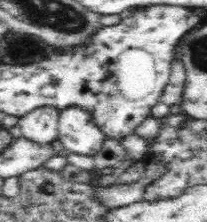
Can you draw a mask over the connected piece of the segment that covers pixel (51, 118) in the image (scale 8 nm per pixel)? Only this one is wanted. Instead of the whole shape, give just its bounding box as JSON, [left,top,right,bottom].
[16,106,60,143]

